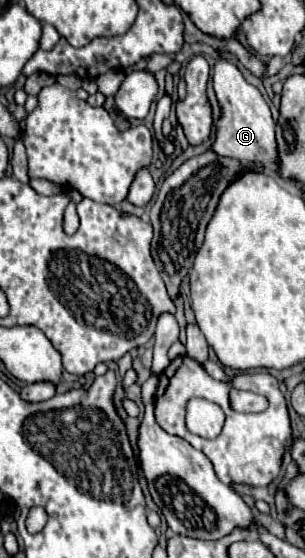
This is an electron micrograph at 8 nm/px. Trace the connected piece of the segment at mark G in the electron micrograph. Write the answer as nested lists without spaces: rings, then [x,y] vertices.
[[[217,60],[213,68],[213,88],[217,100],[223,108],[223,118],[217,124],[217,138],[213,150],[219,156],[239,158],[247,162],[257,162],[265,172],[275,174],[279,168],[277,162],[277,146],[275,146],[275,122],[271,118],[271,110],[261,96],[261,92],[251,86],[235,62],[231,60]]]

